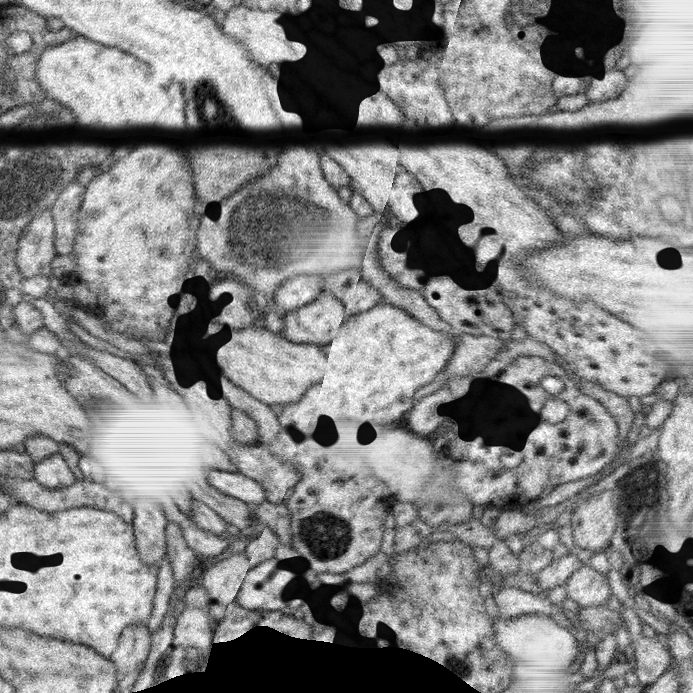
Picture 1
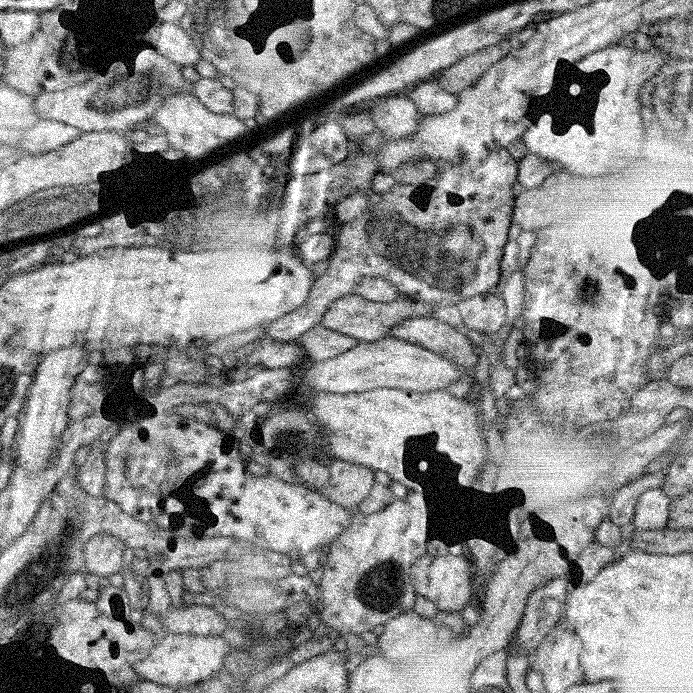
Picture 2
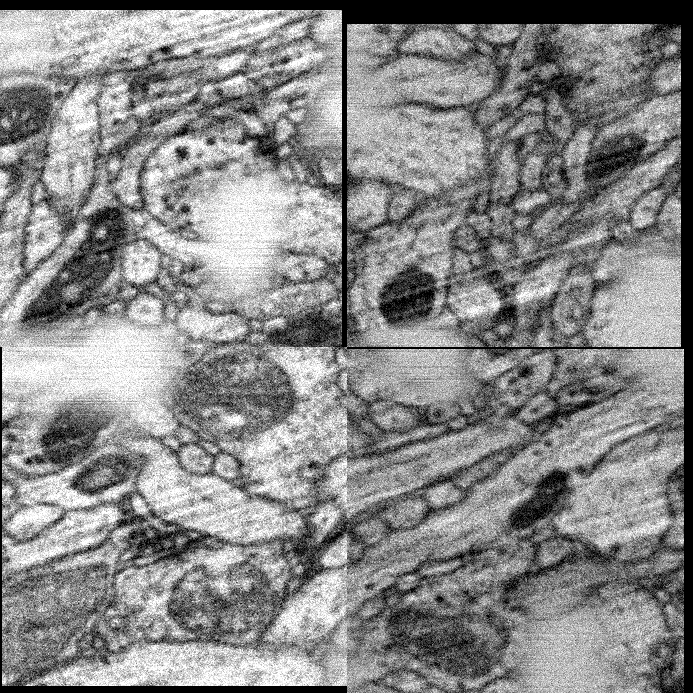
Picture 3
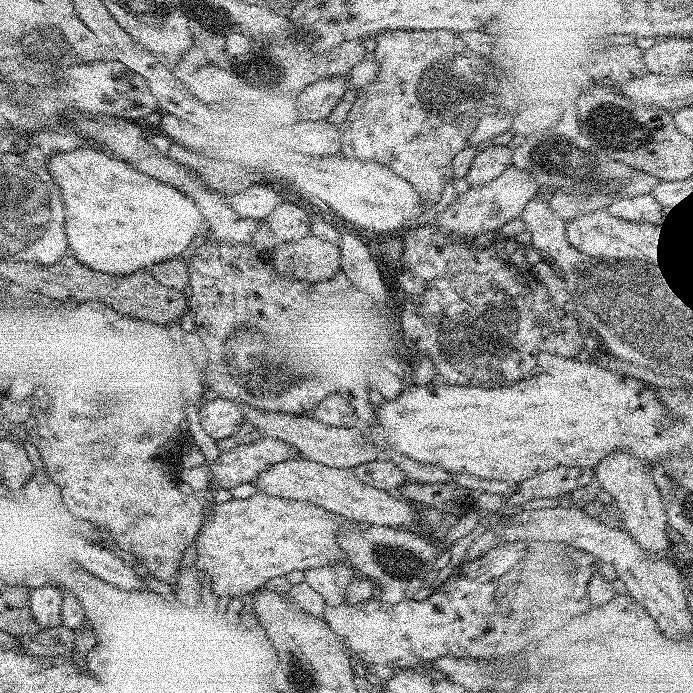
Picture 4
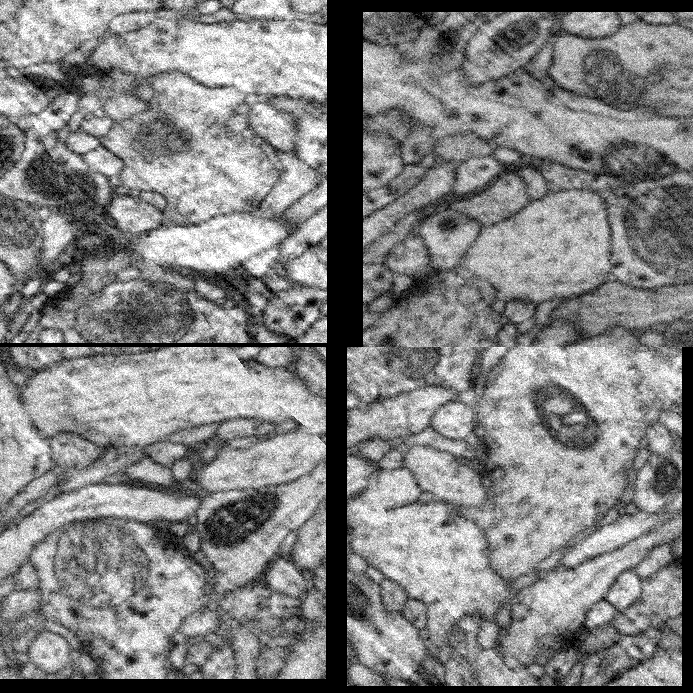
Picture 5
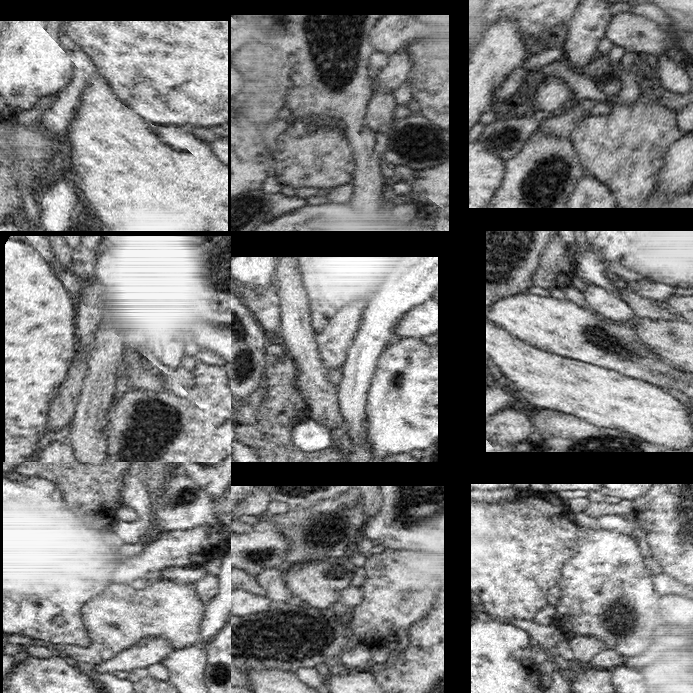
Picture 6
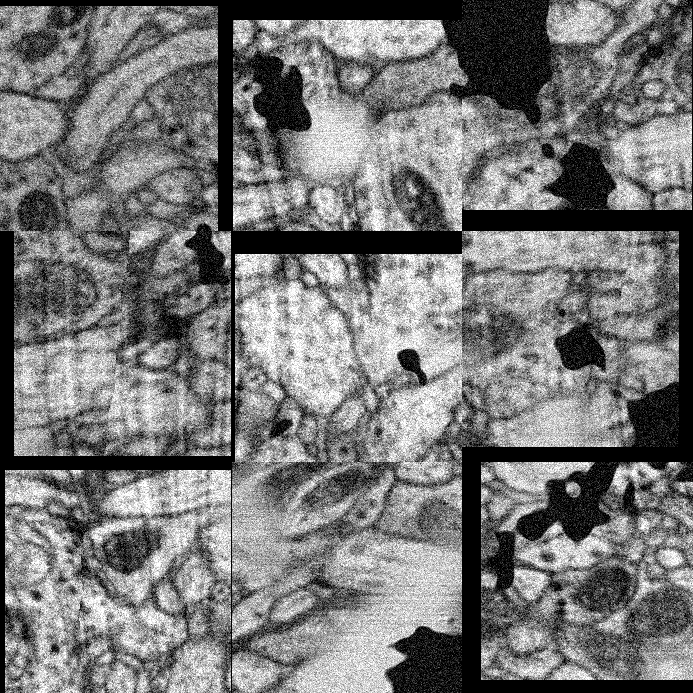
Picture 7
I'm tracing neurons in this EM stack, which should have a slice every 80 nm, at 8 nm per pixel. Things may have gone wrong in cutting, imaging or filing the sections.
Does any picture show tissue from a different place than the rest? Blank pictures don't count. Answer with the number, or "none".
6

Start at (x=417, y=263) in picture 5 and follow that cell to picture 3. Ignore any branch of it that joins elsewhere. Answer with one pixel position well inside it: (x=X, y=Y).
(x=410, y=511)

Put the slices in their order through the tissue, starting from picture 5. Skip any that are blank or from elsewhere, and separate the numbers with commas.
5, 7, 4, 2, 3, 1

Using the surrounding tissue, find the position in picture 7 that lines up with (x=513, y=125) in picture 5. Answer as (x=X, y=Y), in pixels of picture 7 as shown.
(x=335, y=566)

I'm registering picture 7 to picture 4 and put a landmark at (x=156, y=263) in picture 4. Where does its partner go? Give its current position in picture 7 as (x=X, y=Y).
(x=367, y=58)

